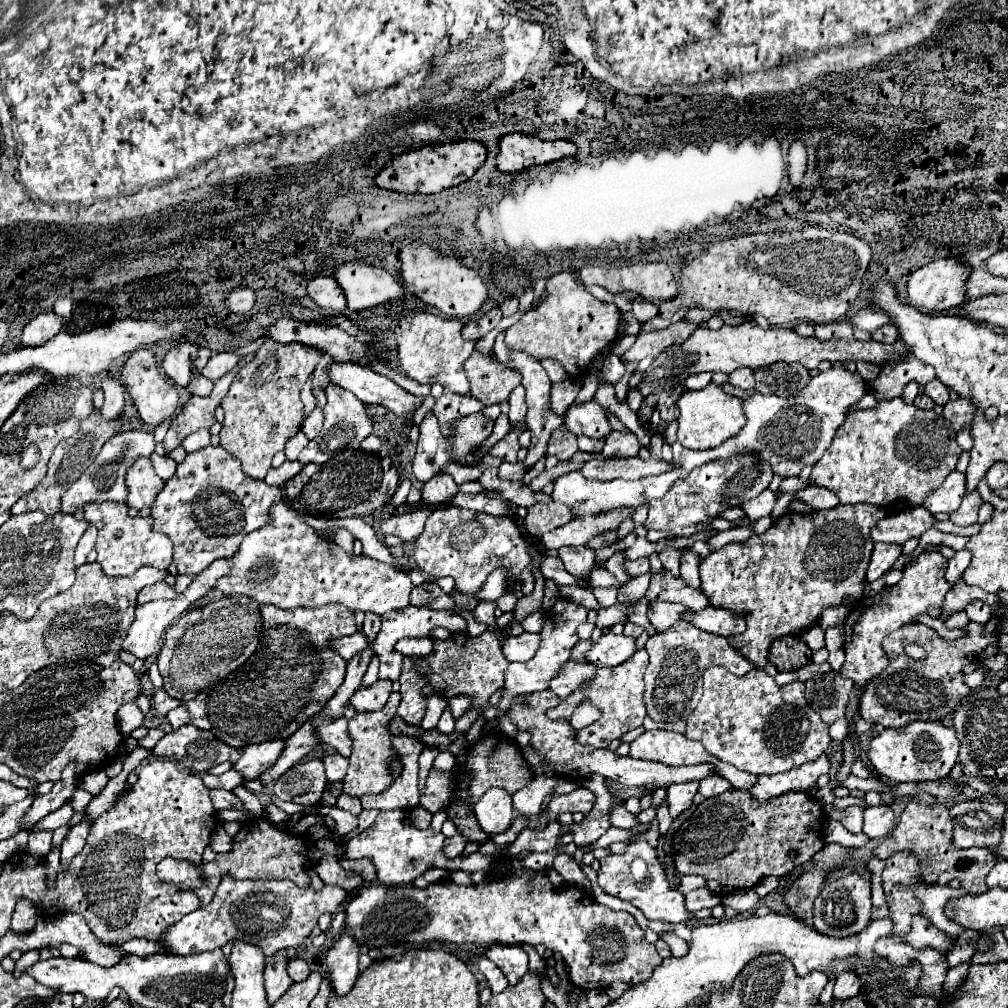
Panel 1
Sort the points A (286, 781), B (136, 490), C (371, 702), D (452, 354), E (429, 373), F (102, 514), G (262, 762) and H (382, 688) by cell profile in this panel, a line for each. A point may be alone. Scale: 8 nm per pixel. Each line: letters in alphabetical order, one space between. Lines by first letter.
A
B
C H
D E
F
G

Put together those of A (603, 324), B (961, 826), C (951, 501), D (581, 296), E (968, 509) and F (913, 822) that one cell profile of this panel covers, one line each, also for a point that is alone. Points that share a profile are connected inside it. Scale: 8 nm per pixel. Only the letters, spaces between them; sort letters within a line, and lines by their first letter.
A D
B
C
E
F

